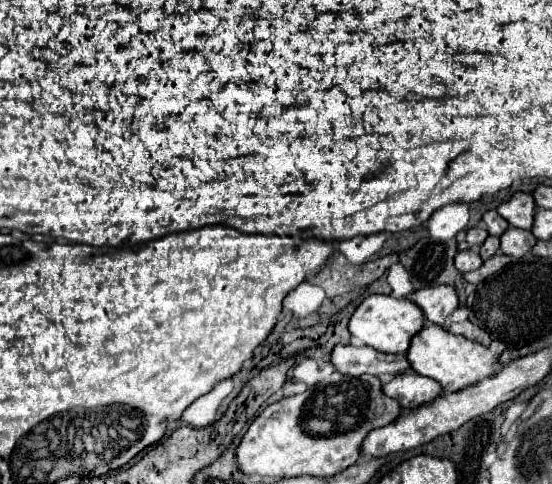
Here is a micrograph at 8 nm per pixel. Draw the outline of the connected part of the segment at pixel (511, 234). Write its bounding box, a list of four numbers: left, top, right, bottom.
[500,228,536,258]

